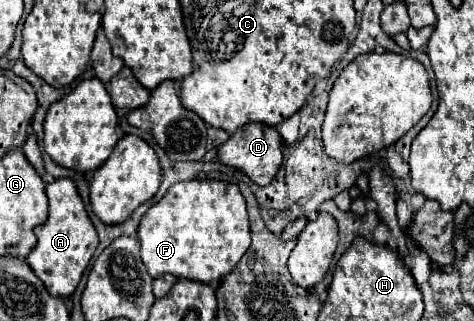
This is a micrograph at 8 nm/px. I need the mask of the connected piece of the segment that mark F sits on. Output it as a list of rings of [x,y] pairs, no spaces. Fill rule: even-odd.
[[[213,179],[179,181],[145,213],[137,237],[143,263],[153,279],[171,273],[207,285],[217,283],[233,271],[251,245],[245,199],[239,187],[231,183]]]

